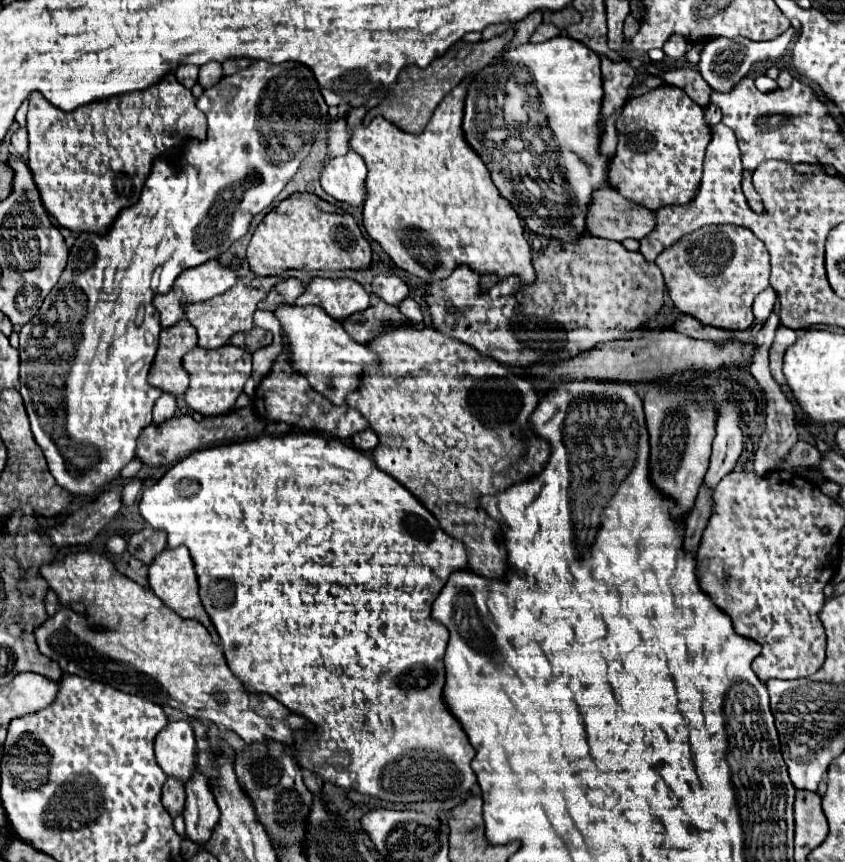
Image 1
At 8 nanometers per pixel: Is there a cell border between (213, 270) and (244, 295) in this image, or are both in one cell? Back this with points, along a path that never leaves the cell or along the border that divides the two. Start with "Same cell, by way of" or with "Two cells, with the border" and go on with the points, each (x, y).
Two cells, with the border (185, 316), (185, 308), (190, 303), (210, 300), (219, 294), (224, 294), (229, 288), (236, 286), (240, 281)

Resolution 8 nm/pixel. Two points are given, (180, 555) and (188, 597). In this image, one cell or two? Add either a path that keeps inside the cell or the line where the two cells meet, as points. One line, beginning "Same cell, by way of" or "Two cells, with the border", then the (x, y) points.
Same cell, by way of (190, 596)

